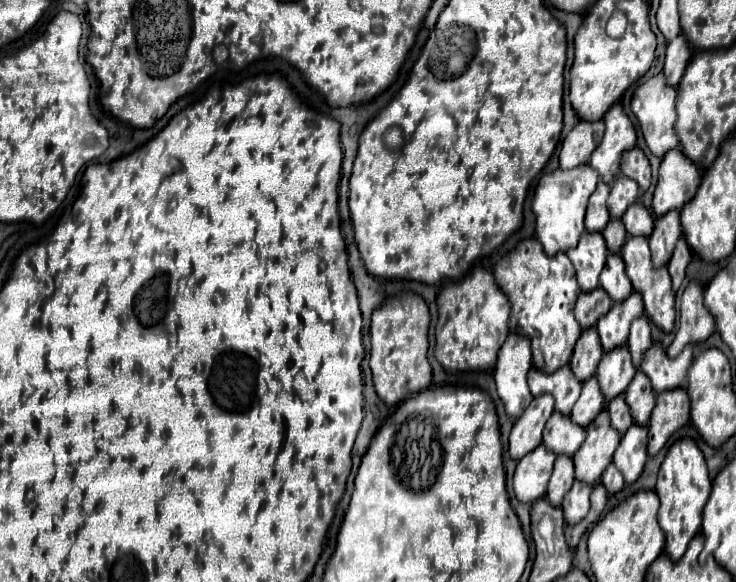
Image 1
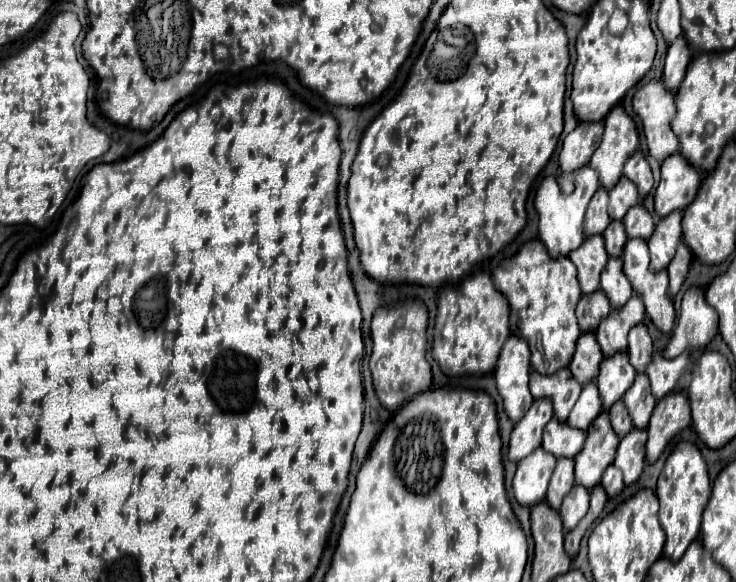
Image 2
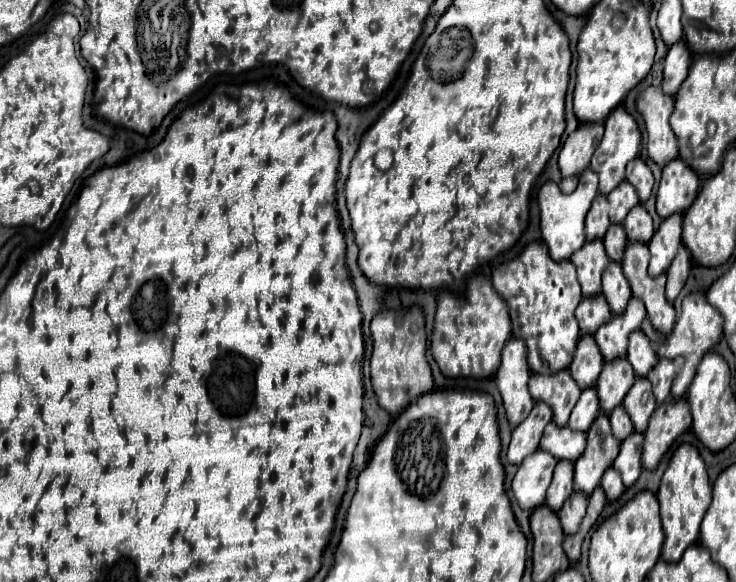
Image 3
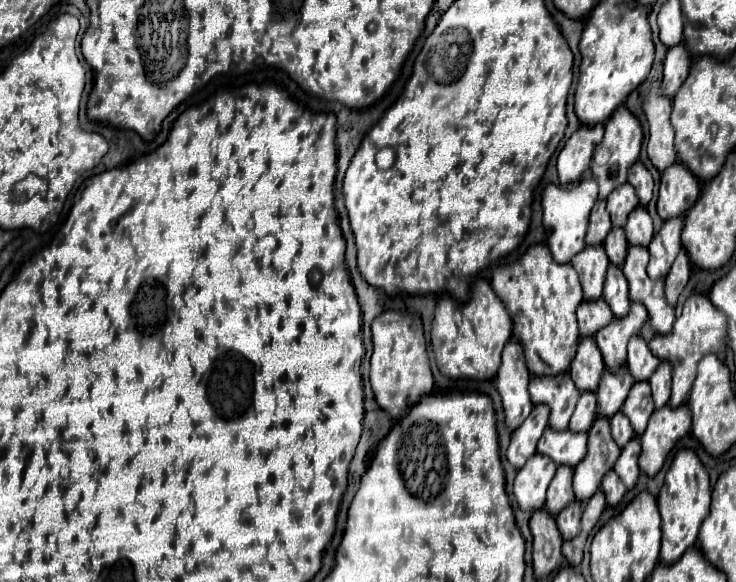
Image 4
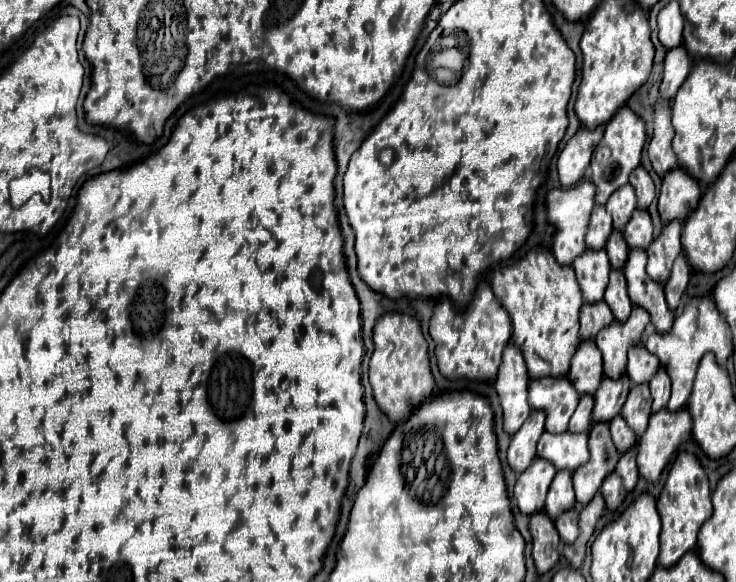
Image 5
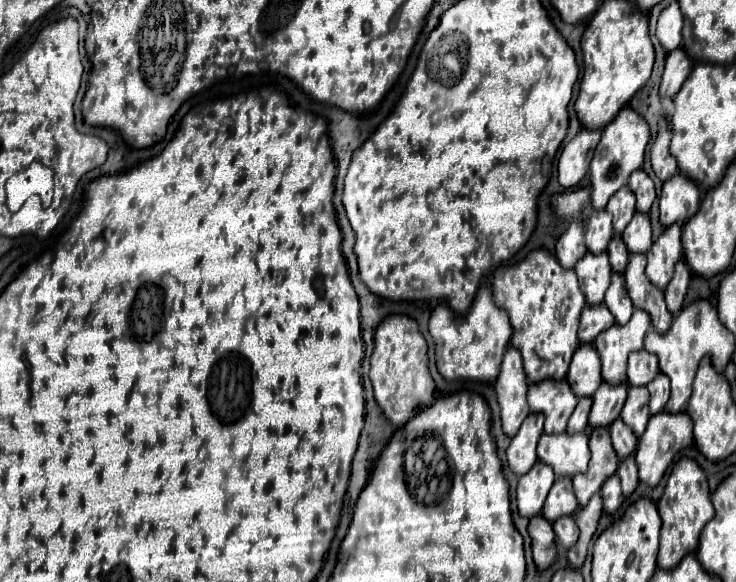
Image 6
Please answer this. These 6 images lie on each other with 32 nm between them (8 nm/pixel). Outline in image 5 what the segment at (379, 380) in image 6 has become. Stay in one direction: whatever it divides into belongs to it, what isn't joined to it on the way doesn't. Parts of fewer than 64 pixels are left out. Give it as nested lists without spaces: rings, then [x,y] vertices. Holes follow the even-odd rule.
[[[384,314],[374,324],[374,354],[370,358],[370,384],[374,400],[392,422],[402,422],[434,390],[428,362],[428,344],[416,318],[404,314]],[[392,316],[392,320],[390,320]],[[398,316],[398,318],[396,318]]]

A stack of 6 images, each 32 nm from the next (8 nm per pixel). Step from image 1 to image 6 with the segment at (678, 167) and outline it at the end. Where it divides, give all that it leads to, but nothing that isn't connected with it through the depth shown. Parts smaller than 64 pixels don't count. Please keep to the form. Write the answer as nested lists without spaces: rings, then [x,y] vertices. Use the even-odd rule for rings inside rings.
[[[682,172],[670,176],[660,194],[660,222],[662,226],[670,226],[674,222],[684,224],[690,216],[694,216],[700,206],[700,190],[698,184],[688,180]]]

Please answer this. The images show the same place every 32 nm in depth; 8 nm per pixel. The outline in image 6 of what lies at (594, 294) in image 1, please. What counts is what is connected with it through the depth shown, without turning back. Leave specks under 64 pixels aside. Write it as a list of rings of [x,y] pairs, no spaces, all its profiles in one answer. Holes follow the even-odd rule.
[[[596,304],[596,306],[584,306],[582,318],[580,318],[580,330],[578,338],[580,342],[594,342],[594,338],[604,330],[614,324],[614,316],[608,310],[606,304]]]

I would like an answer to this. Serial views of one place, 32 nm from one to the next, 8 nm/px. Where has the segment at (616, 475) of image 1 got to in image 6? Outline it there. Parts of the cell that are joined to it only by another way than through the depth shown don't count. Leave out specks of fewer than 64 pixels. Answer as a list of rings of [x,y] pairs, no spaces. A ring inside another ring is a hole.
[[[612,474],[604,484],[602,484],[602,500],[604,500],[604,510],[606,512],[616,512],[618,506],[622,504],[624,500],[624,494],[622,494],[622,488],[620,488],[620,478],[616,474]]]

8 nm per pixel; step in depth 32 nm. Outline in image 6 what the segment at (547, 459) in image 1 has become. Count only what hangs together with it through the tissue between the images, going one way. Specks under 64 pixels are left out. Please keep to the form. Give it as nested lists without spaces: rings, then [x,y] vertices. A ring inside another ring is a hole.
[[[538,460],[526,474],[520,476],[518,486],[516,486],[520,516],[532,518],[542,512],[542,506],[552,482],[554,482],[552,466],[542,464],[542,460]]]

